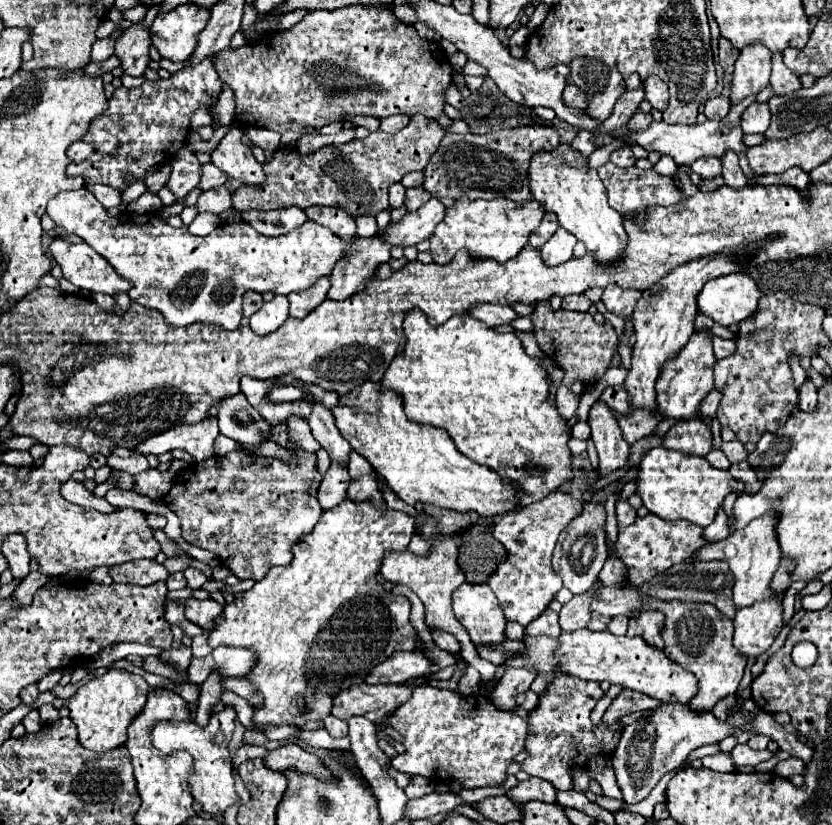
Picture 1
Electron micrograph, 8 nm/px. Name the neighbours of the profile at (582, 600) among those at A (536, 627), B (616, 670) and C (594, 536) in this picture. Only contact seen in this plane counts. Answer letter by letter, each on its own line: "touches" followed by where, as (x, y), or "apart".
A: touches (558, 623)
B: touches (574, 630)
C: touches (588, 588)

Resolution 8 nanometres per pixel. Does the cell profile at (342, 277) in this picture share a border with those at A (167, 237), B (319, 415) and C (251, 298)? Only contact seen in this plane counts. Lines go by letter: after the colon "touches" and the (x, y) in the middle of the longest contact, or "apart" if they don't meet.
A: touches (341, 257)
B: apart
C: apart

